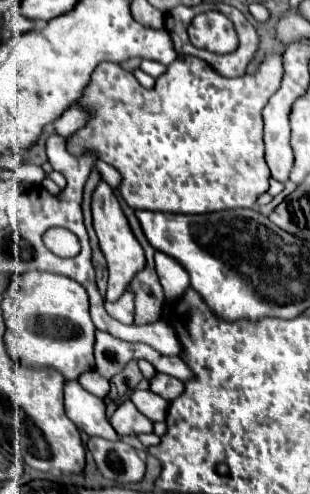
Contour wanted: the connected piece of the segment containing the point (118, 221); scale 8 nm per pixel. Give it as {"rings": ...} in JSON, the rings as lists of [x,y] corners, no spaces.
{"rings":[[[101,180],[93,192],[91,212],[93,212],[93,228],[97,232],[99,246],[107,258],[108,286],[105,299],[115,302],[127,290],[127,284],[131,282],[131,278],[145,266],[145,254],[143,254],[141,244],[135,240],[135,236],[129,228],[129,222],[119,206],[119,200],[117,200],[113,188],[105,180]]]}

